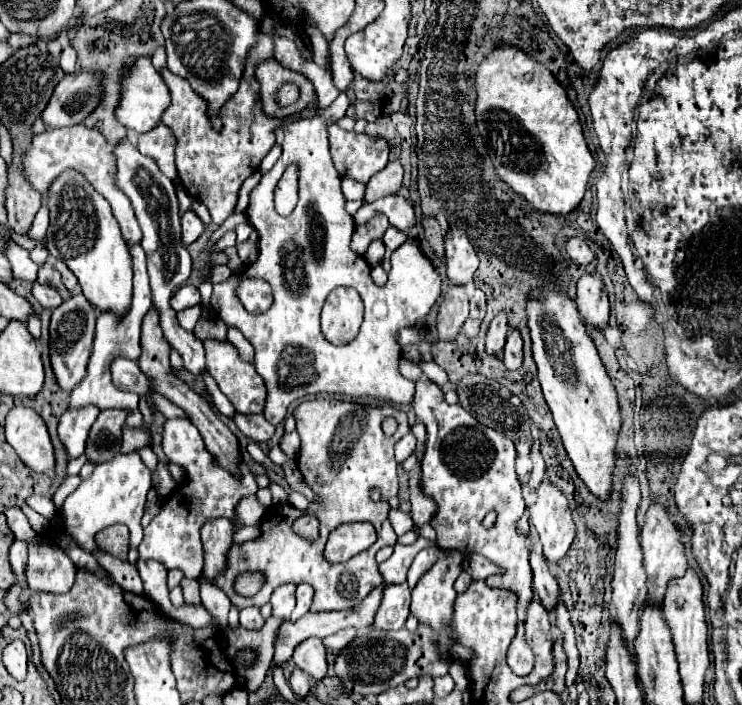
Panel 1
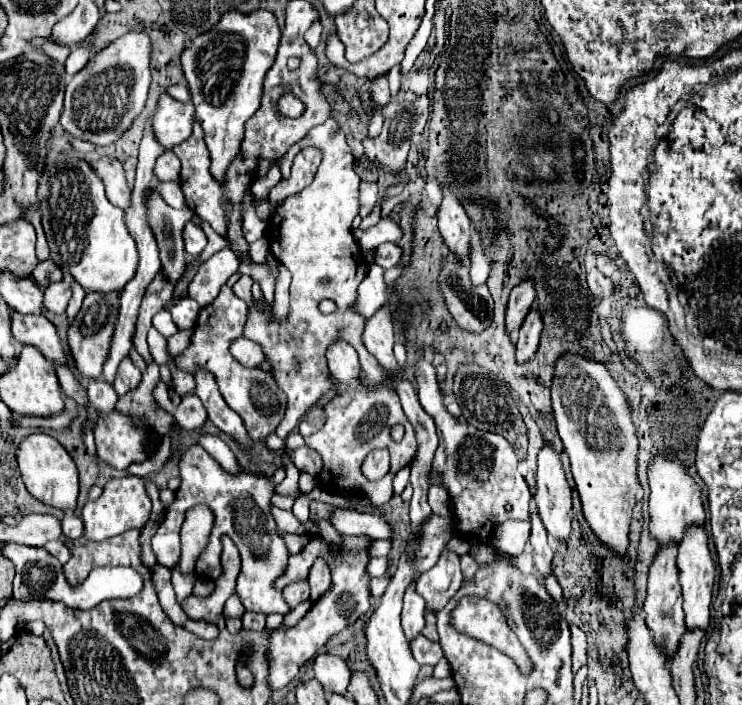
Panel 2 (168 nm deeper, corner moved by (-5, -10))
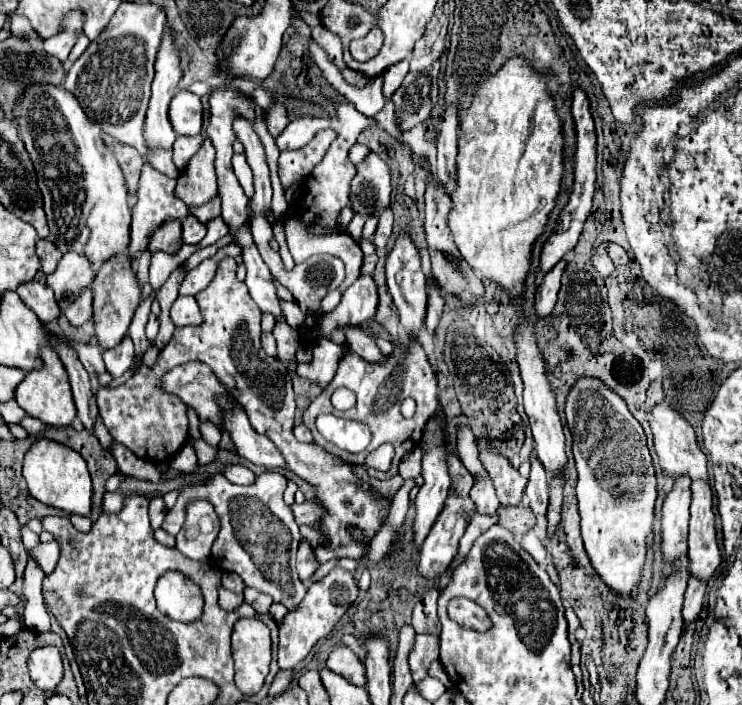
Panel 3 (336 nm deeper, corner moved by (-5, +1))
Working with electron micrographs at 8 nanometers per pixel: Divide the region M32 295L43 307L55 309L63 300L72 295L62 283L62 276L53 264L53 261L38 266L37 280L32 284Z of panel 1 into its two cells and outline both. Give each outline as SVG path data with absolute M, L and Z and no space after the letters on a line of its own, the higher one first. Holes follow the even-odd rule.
M53 261L43 263L38 266L37 272L37 283L49 285L50 287L56 288L57 292L60 293L60 297L63 300L69 299L72 295L67 292L67 288L62 283L62 276L53 264Z
M34 282L32 284L32 295L45 308L50 307L51 309L55 309L63 303L60 293L57 292L56 288L50 287L49 285Z

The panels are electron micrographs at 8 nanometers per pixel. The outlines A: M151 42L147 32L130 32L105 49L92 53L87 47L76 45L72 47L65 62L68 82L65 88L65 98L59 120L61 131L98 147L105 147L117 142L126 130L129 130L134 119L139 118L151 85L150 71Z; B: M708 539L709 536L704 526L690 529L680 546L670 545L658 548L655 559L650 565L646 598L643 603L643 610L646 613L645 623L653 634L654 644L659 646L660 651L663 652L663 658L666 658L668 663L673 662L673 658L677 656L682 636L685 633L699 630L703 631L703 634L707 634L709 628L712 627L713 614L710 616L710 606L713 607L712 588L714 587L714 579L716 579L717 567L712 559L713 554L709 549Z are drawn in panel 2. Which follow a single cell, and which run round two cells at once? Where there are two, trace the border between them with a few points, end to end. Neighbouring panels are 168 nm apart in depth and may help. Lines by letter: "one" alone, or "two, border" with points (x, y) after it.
A: two, border (92, 53), (84, 66), (68, 77)
B: two, border (678, 546), (675, 564), (682, 598), (684, 624), (687, 631)

